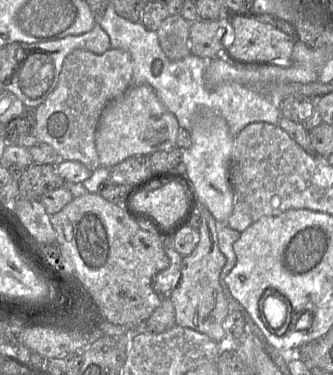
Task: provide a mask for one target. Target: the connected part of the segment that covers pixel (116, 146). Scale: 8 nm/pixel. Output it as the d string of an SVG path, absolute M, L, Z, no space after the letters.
M143 84L130 87L102 110L95 132L95 146L101 167L111 168L134 155L149 156L176 147L179 131L176 117L169 112L154 89Z

